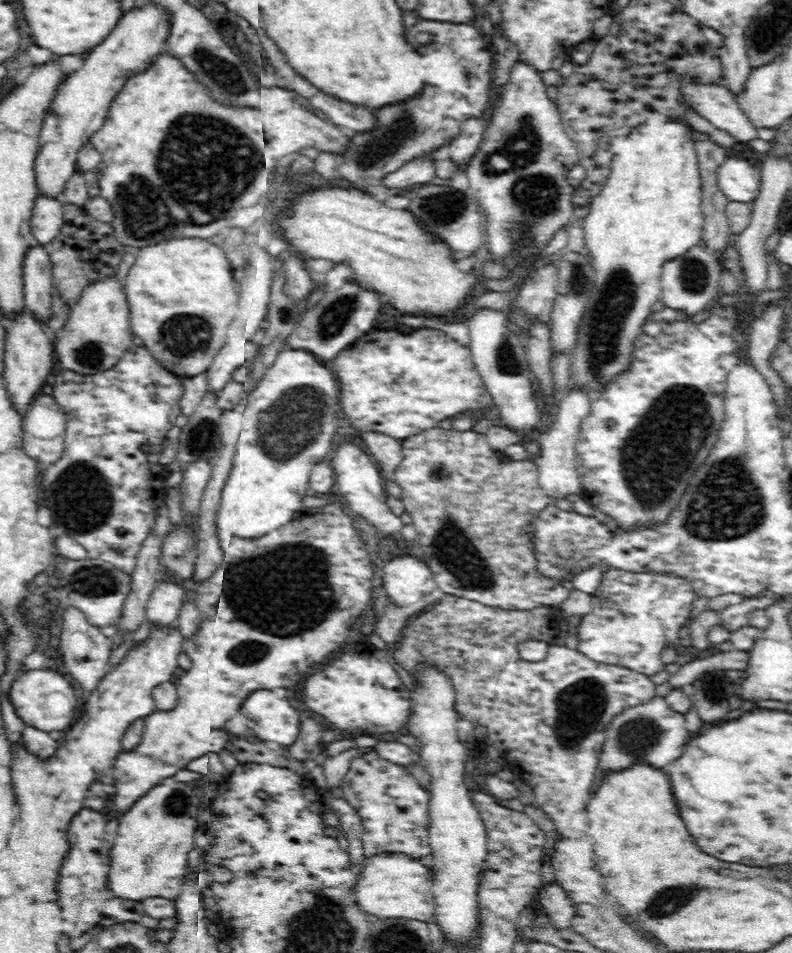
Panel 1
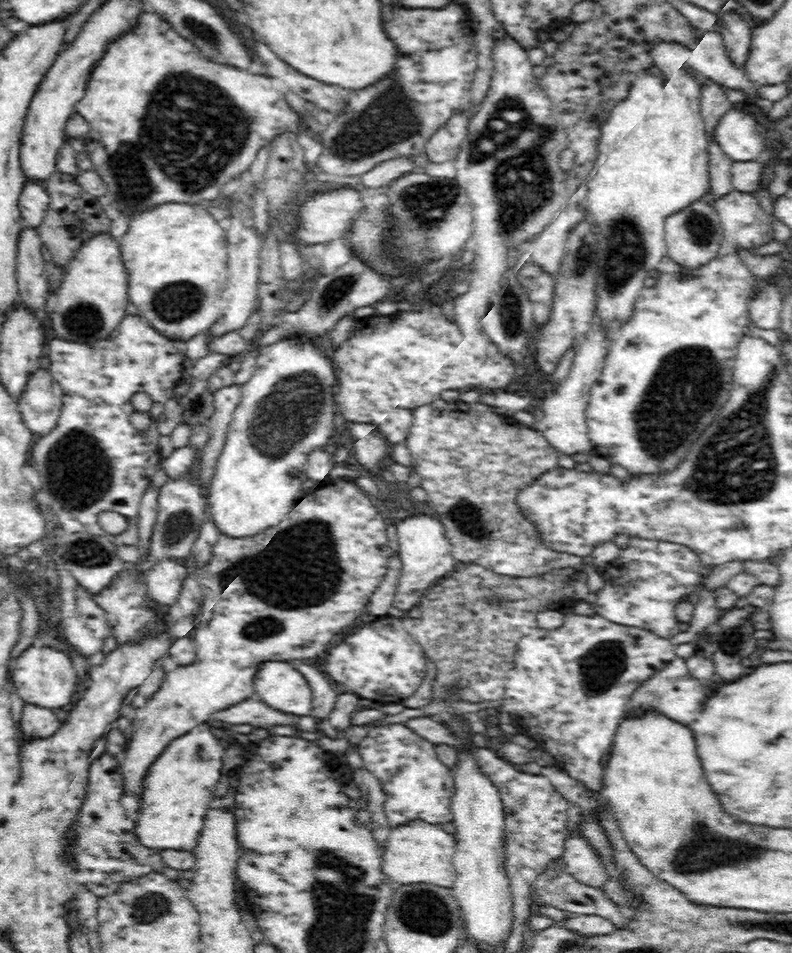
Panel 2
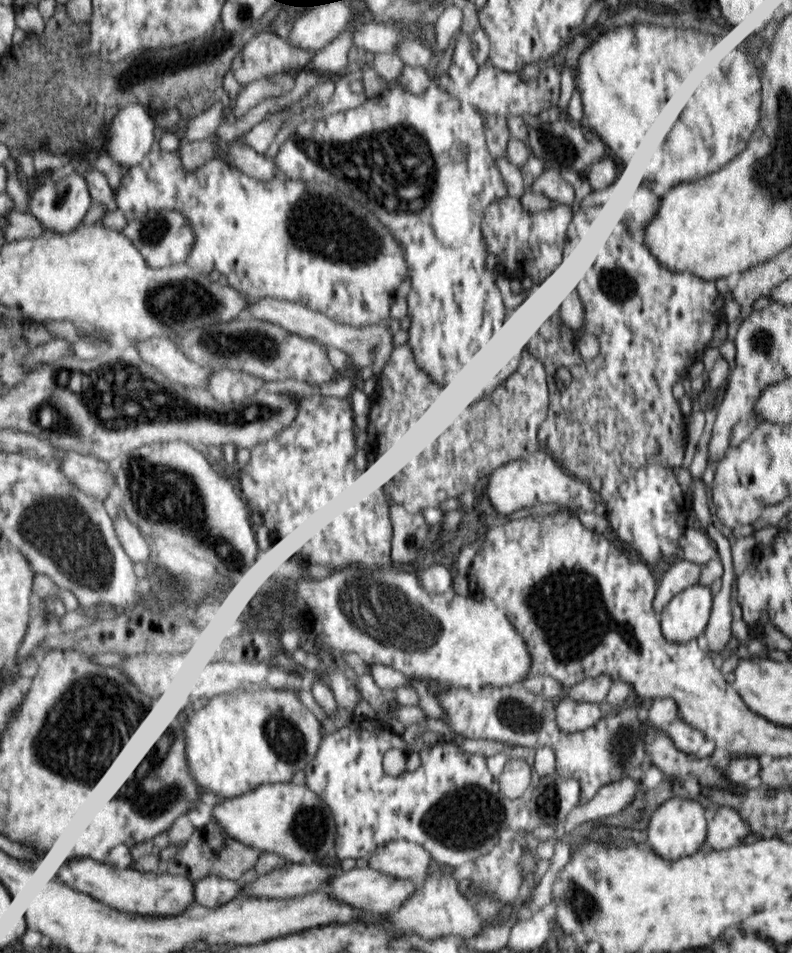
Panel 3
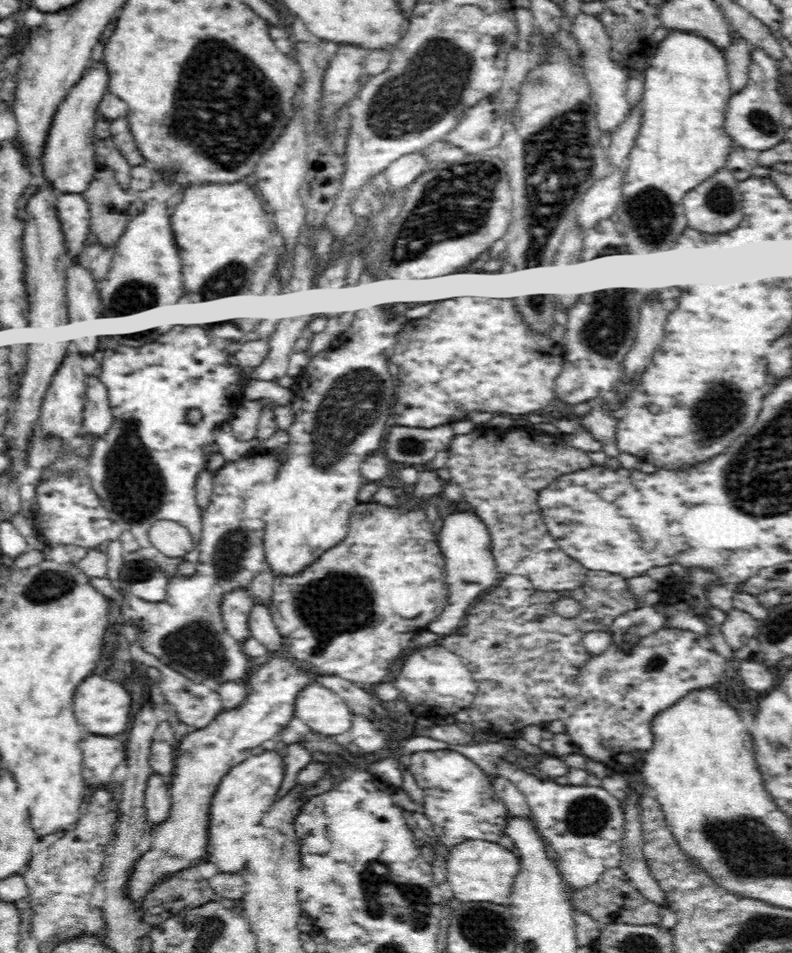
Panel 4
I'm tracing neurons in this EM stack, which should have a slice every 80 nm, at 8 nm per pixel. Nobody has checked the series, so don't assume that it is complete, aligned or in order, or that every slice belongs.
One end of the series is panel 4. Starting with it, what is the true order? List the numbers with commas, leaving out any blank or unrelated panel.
4, 3, 2, 1

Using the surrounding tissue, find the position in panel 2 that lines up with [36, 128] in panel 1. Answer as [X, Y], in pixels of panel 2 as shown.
[19, 100]

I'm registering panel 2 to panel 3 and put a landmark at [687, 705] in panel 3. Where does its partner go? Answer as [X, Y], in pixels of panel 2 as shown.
[189, 681]

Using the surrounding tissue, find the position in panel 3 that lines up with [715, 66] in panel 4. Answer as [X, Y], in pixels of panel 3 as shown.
[7, 247]

